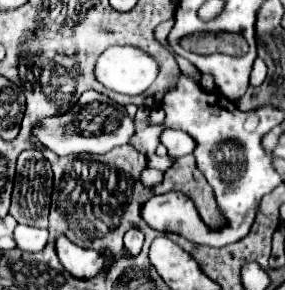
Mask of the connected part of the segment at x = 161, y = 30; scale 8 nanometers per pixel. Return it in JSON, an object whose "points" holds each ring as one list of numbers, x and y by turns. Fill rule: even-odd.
{"points":[[172,18,170,20,167,20,167,22,163,22,161,26,157,26,157,28,155,28,155,36,157,36,157,38,161,40,161,44,166,47,169,47,167,39,169,36,169,32,171,32,171,28,173,28,174,23,175,20,174,18]]}

